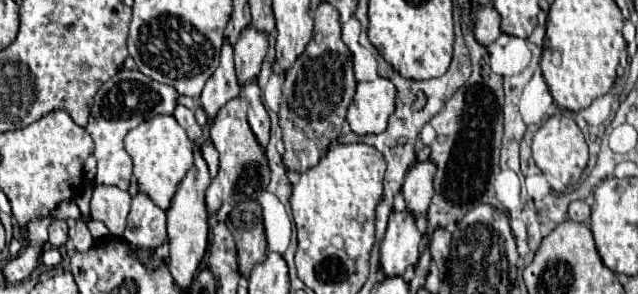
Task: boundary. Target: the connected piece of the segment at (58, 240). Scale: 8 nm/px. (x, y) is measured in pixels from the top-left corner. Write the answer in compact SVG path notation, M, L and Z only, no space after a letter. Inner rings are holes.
M55 221L51 227L49 227L49 243L53 247L63 247L65 241L67 241L67 223L65 221Z

